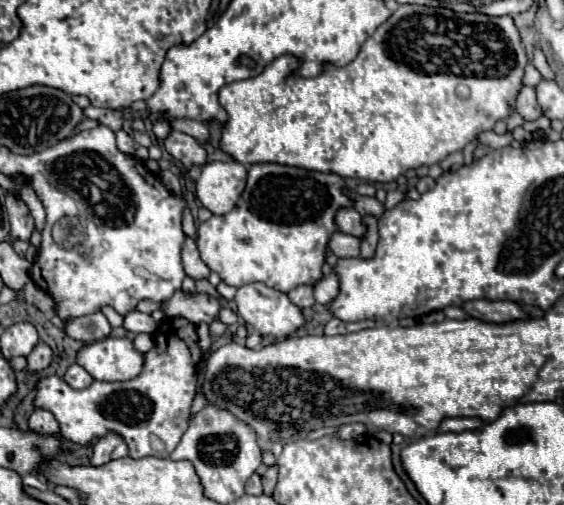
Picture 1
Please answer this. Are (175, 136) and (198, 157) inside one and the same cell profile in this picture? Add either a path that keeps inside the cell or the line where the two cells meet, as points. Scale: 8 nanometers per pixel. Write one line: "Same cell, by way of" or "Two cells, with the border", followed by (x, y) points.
Same cell, by way of (191, 144)

